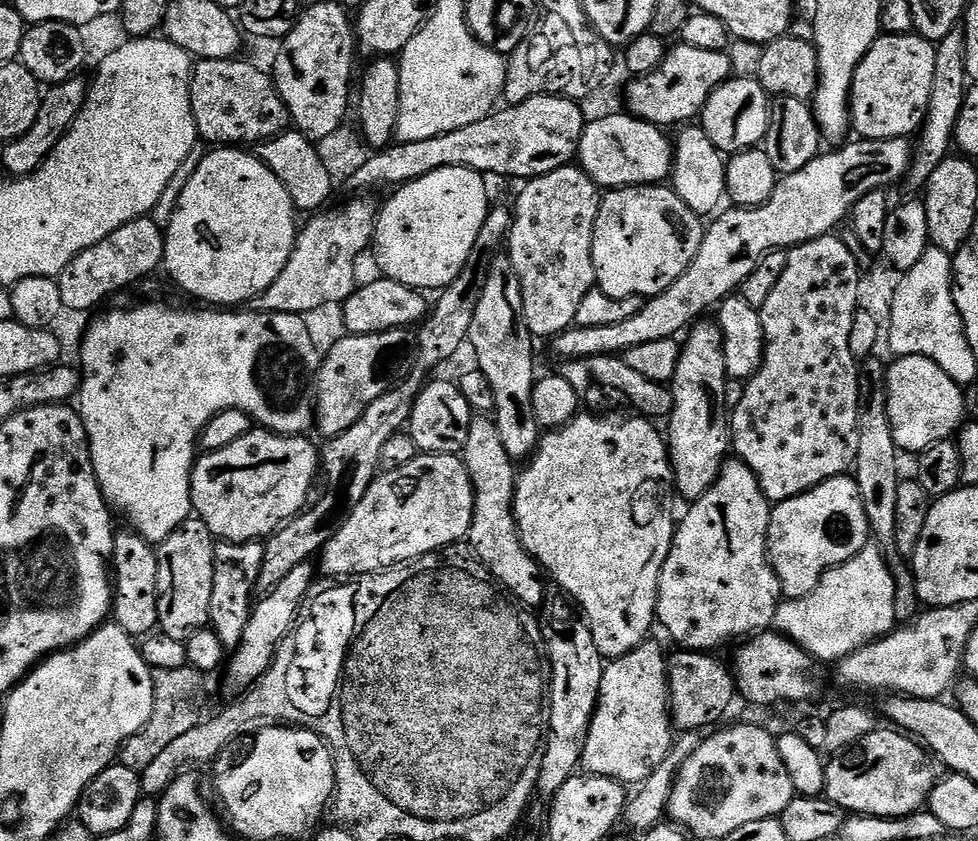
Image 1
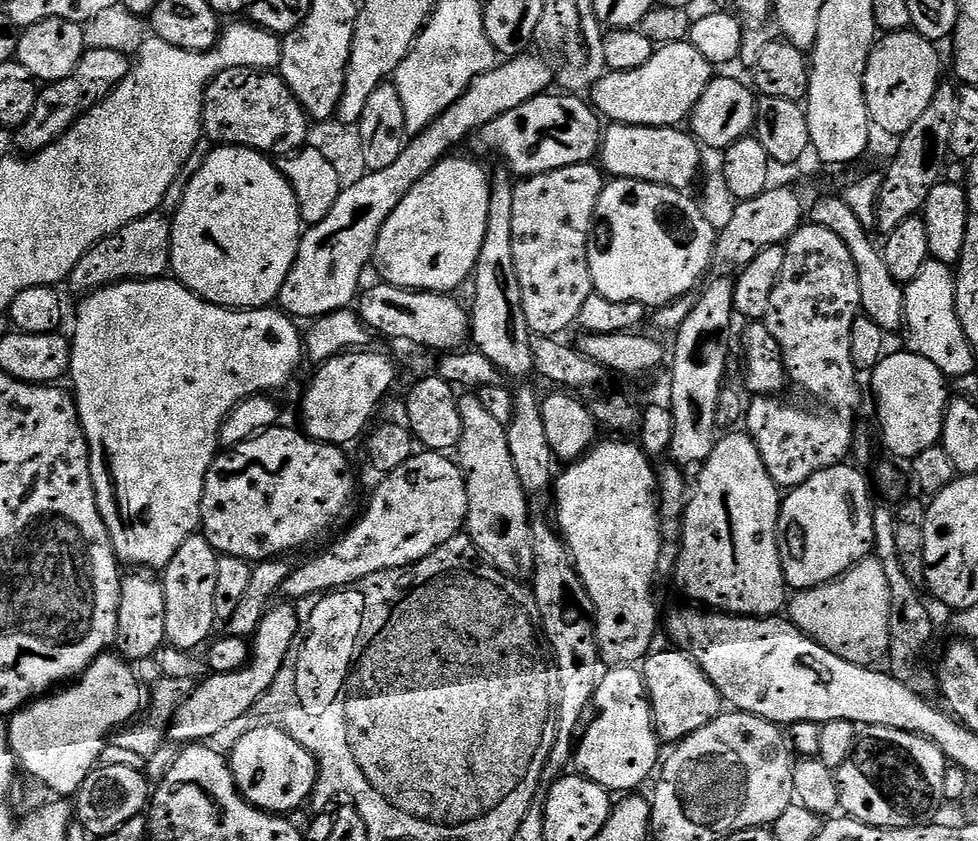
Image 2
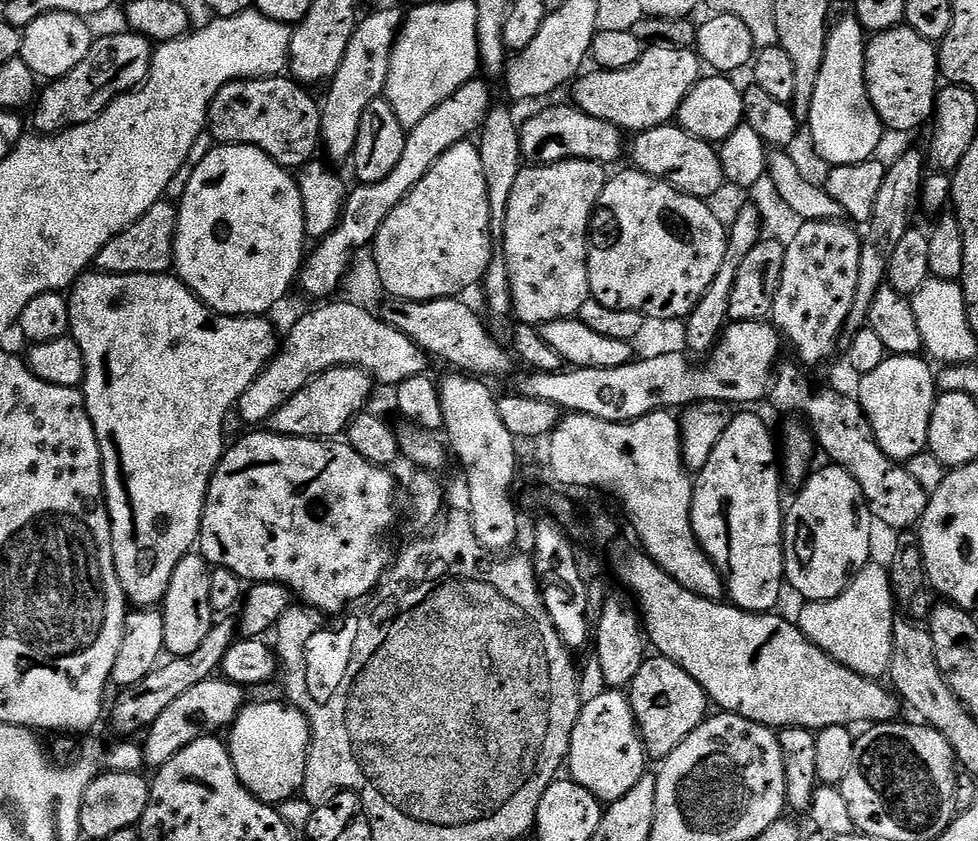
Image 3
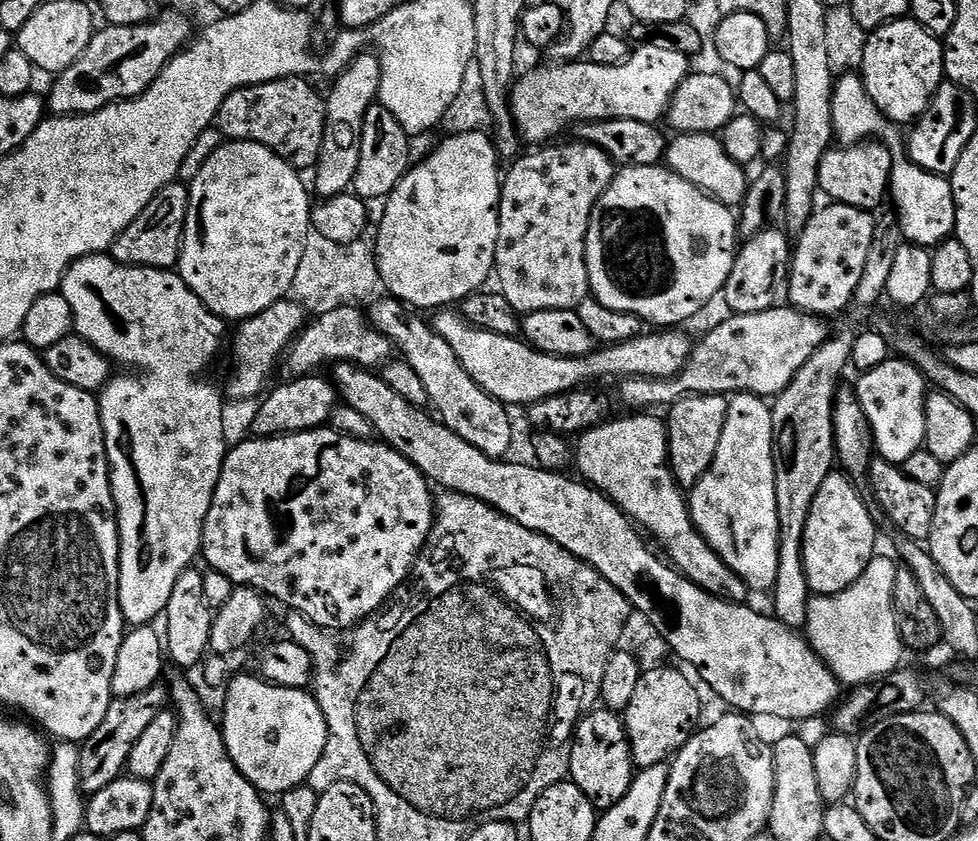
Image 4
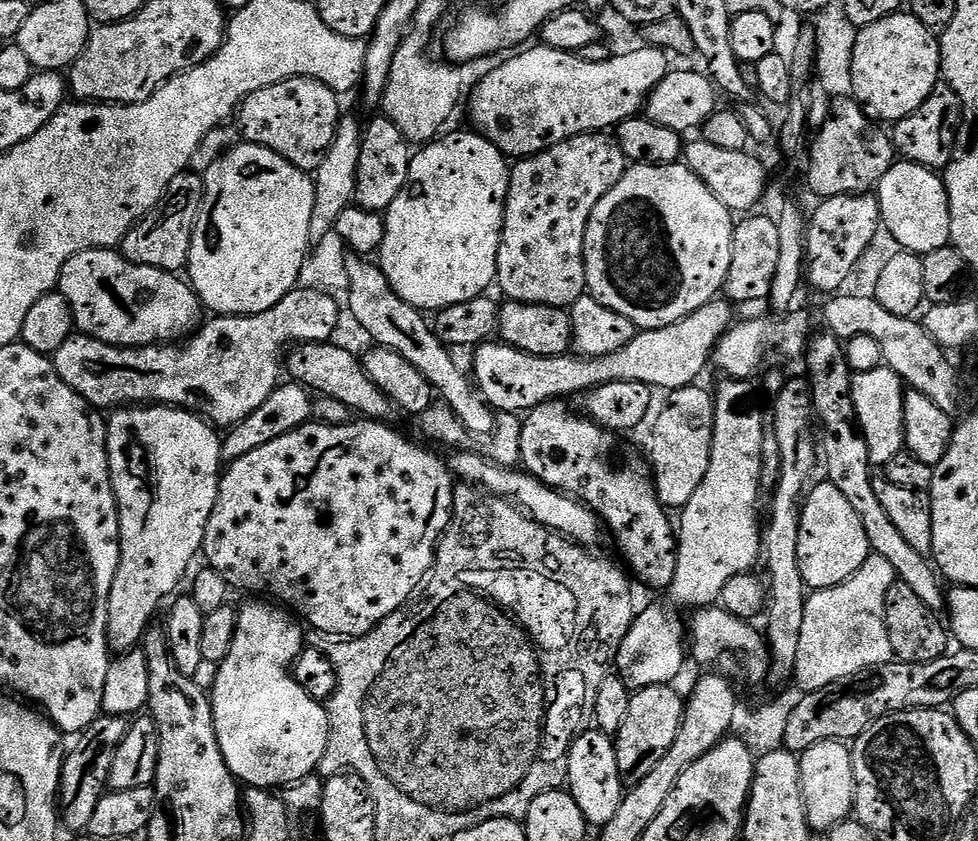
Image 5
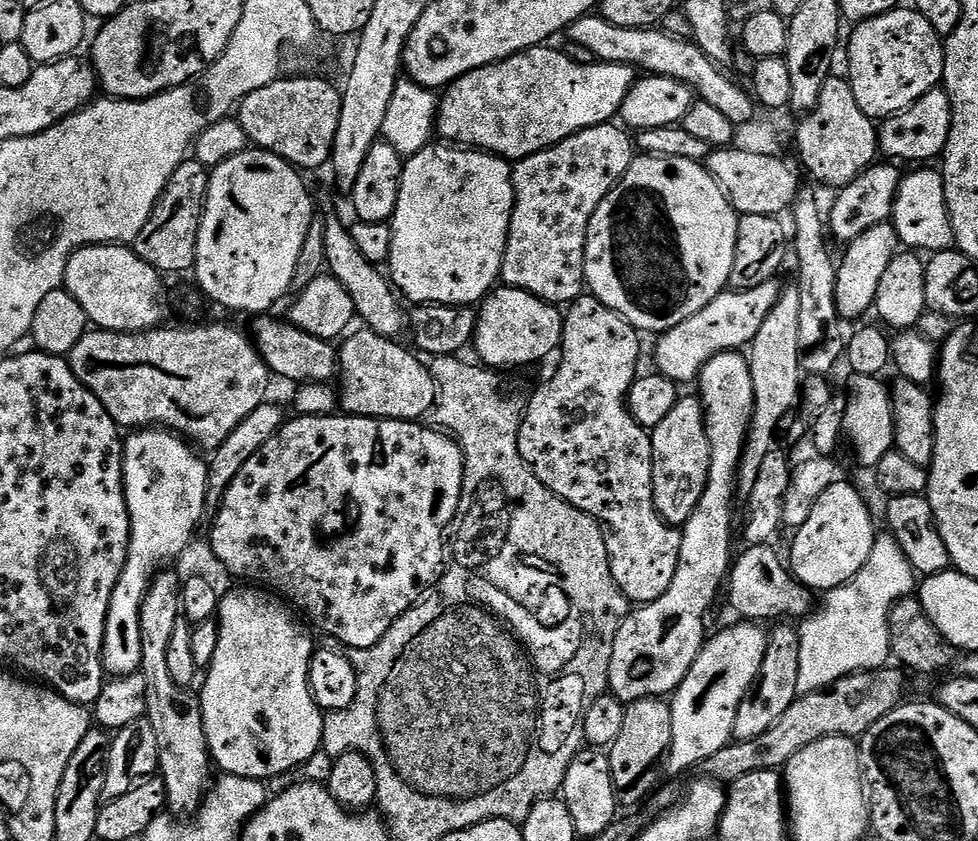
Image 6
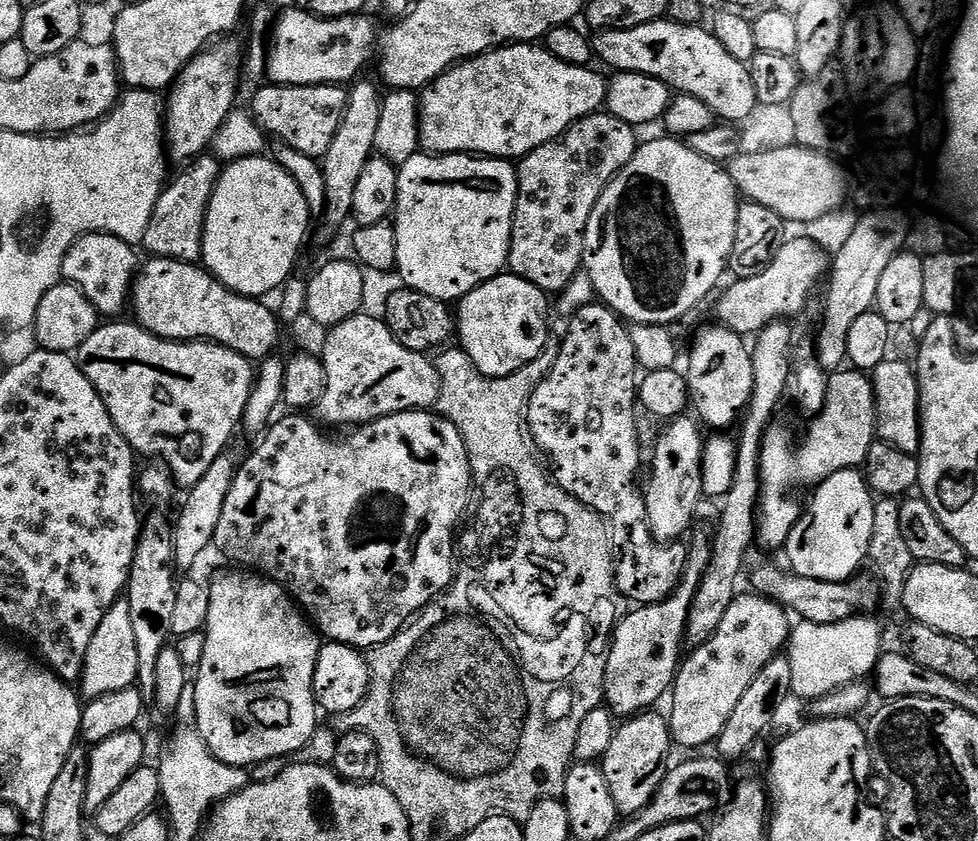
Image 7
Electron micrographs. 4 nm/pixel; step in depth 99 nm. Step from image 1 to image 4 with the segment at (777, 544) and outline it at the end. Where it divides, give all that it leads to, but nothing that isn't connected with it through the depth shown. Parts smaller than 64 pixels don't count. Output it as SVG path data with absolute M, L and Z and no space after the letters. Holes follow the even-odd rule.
M834 470L826 482L822 482L818 494L814 494L814 502L806 518L804 570L809 593L816 596L833 596L858 582L868 563L877 555L876 524L856 488L859 487L843 472Z

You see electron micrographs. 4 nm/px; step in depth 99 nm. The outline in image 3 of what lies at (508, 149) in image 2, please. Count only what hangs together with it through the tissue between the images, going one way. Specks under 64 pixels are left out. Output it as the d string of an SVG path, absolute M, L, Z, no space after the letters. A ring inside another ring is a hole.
M568 104L544 108L520 124L522 154L529 165L557 164L563 160L597 160L600 164L611 166L618 163L623 156L625 159L626 133L623 128L602 118L594 118L581 108Z

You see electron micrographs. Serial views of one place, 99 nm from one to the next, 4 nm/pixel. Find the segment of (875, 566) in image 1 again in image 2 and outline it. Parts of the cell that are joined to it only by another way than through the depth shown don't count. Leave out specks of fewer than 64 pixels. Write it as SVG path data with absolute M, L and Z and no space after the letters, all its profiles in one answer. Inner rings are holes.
M861 560L837 580L817 588L797 591L793 596L796 597L793 600L791 597L786 608L792 623L826 650L838 654L838 658L872 666L879 656L881 659L887 653L890 586L886 586L886 573L882 571L879 560Z

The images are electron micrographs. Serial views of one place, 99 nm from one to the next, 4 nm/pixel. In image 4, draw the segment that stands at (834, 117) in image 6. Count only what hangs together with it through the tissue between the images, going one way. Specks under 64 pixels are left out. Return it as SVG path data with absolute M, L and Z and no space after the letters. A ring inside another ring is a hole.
M865 142L862 144L849 144L847 146L833 147L820 160L818 166L818 188L828 195L829 201L846 206L858 206L876 210L876 207L883 202L884 198L889 195L889 180L891 178L892 166L894 163L893 149L887 144L879 142Z

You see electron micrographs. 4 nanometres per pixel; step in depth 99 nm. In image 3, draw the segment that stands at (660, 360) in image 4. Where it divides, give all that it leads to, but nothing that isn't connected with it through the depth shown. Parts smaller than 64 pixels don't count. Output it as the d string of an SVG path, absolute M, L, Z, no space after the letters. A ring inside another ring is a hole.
M388 298L380 304L378 315L394 330L402 330L417 346L427 352L429 357L445 360L452 364L453 369L477 378L488 376L504 376L514 364L514 356L507 347L503 348L494 337L488 333L489 325L471 308L463 304L463 299L449 298L446 300L397 300Z

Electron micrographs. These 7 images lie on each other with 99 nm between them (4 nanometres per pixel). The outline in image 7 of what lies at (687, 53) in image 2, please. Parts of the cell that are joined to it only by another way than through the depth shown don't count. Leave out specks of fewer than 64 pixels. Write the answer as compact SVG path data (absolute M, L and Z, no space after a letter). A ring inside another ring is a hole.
M539 43L505 44L469 60L453 64L423 89L418 107L420 143L428 154L475 154L509 162L530 154L538 146L558 138L576 120L599 112L606 104L606 80L591 67L570 66Z

